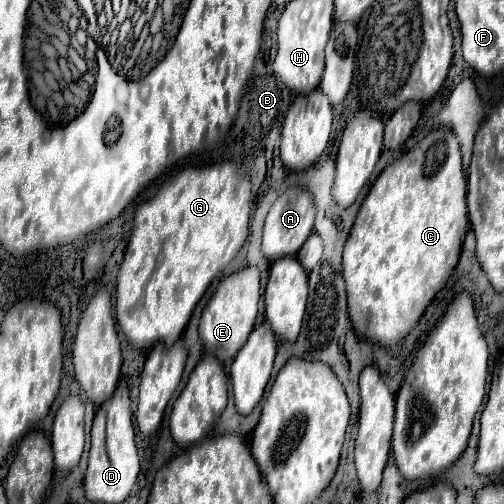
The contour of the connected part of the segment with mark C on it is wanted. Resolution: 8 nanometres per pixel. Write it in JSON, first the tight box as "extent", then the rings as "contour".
{"extent":[344,128,468,354],"contour":[[[438,128],[434,132],[430,132],[422,142],[418,142],[408,154],[404,154],[400,160],[396,160],[394,164],[390,164],[388,168],[382,170],[382,174],[378,176],[378,180],[374,182],[374,186],[370,188],[366,200],[360,206],[360,212],[356,216],[356,222],[352,226],[352,232],[346,240],[344,246],[344,282],[346,282],[346,298],[348,298],[348,316],[350,322],[354,326],[354,332],[360,338],[368,338],[376,344],[384,344],[392,354],[396,354],[404,342],[404,338],[410,334],[410,330],[418,324],[420,316],[424,314],[424,310],[430,306],[430,302],[434,300],[434,296],[446,286],[446,282],[450,280],[458,258],[460,258],[460,250],[462,250],[462,240],[466,236],[468,230],[468,208],[466,208],[466,176],[464,176],[464,168],[462,168],[462,156],[460,156],[460,146],[458,140],[454,136],[452,130],[446,128]]]}

